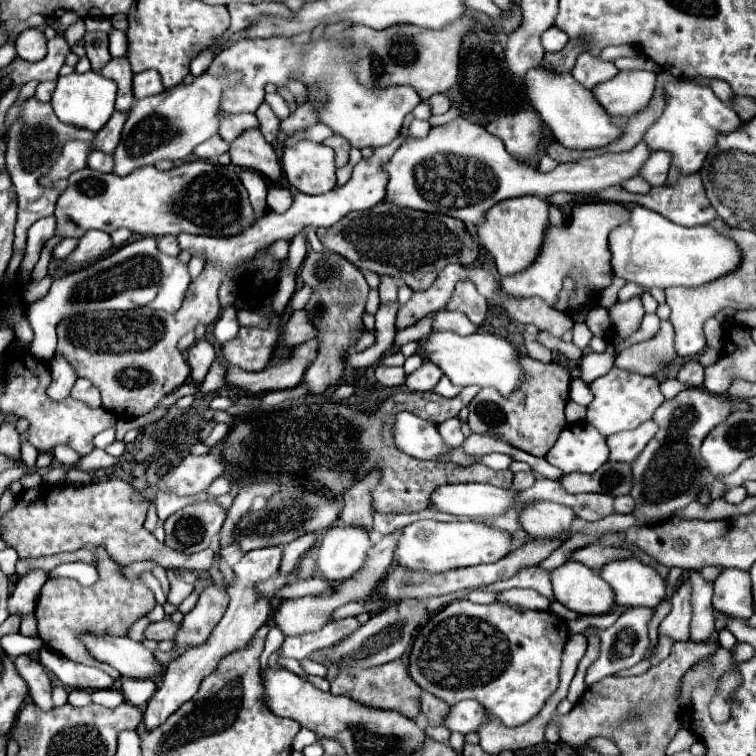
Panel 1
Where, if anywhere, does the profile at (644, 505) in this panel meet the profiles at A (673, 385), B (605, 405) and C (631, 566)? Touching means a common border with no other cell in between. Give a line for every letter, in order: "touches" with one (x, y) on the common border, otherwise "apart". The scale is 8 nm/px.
A: touches (679, 391)
B: touches (658, 408)
C: apart

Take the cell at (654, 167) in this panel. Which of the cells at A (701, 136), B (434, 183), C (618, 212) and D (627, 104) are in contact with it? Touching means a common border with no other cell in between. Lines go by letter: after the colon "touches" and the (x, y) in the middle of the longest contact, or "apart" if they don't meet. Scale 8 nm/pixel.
A: touches (670, 162)
B: touches (645, 163)
C: apart
D: apart

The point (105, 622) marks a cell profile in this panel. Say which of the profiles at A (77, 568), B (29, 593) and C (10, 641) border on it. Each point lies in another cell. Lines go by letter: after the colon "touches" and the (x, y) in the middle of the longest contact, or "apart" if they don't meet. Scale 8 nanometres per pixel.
A: touches (78, 580)
B: touches (38, 596)
C: touches (41, 640)

